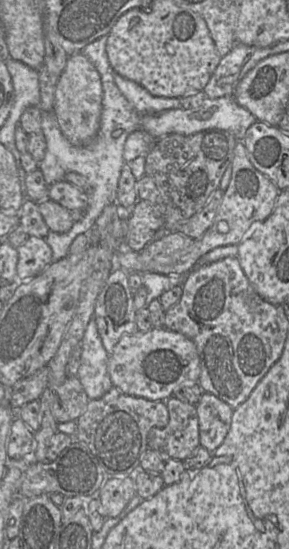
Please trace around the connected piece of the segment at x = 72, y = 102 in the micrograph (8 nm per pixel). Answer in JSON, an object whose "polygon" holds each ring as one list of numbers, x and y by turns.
{"polygon":[[80,51,70,55,56,85,53,115,62,132,75,146,88,144,97,134,102,112,101,77,92,62]]}

